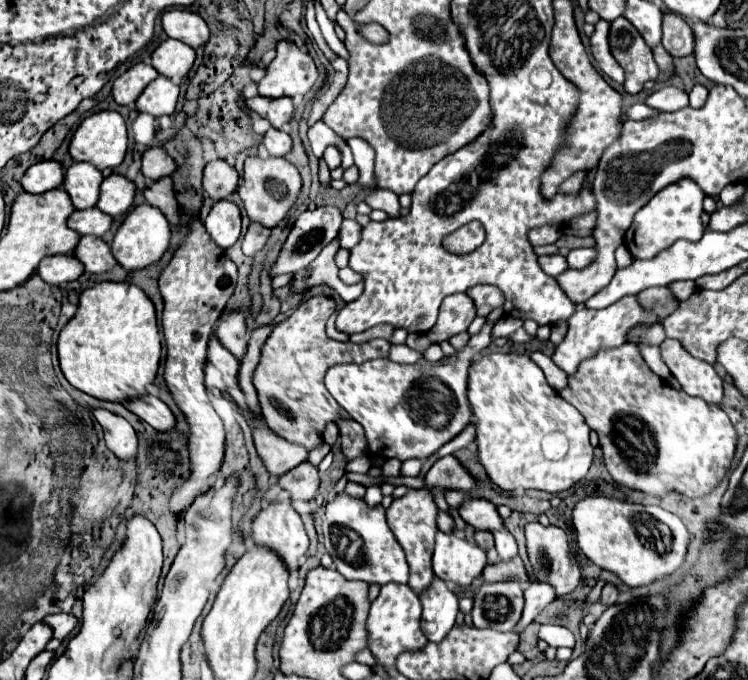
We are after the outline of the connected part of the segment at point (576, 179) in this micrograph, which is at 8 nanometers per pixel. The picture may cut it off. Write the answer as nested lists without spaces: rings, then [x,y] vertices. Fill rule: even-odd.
[[[585,172],[573,174],[571,178],[567,178],[567,180],[559,186],[559,192],[579,192],[579,184],[583,182],[583,176],[585,176]]]

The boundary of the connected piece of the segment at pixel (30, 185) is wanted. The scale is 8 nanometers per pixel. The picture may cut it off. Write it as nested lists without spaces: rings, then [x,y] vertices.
[[[43,160],[43,162],[35,162],[23,176],[21,186],[25,192],[31,194],[43,194],[47,190],[53,188],[61,188],[63,186],[63,176],[65,170],[57,160]]]

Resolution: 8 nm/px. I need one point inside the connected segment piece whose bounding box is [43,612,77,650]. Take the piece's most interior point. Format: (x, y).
(62, 624)

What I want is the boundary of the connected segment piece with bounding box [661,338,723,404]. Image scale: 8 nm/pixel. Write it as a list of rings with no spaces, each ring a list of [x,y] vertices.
[[[673,338],[663,340],[661,356],[689,396],[703,398],[709,404],[721,404],[723,380],[711,364],[691,358],[691,354],[679,344],[679,340]]]

